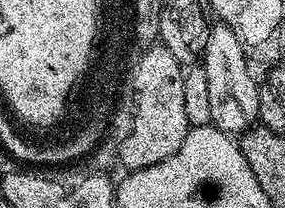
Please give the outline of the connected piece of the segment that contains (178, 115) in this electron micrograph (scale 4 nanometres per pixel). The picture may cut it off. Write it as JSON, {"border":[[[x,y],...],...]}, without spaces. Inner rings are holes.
{"border":[[[154,45],[143,53],[139,67],[135,71],[138,85],[139,116],[131,139],[126,140],[125,147],[116,149],[116,157],[126,166],[127,172],[139,171],[148,165],[156,165],[156,161],[164,161],[164,157],[172,157],[180,145],[184,145],[184,137],[190,132],[188,116],[184,114],[184,74],[183,64],[161,45]]]}

